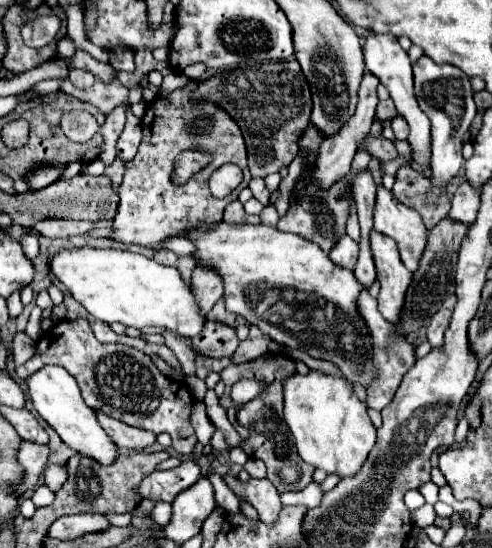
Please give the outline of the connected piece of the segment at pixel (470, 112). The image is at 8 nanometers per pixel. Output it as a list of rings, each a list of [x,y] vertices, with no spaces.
[[[421,56],[413,64],[415,76],[415,96],[421,110],[431,120],[431,138],[433,138],[433,156],[431,156],[431,190],[427,192],[427,204],[435,206],[441,196],[441,190],[457,176],[463,166],[461,146],[463,136],[469,130],[475,118],[475,102],[473,102],[473,88],[459,68],[451,64],[435,64],[429,56]]]

